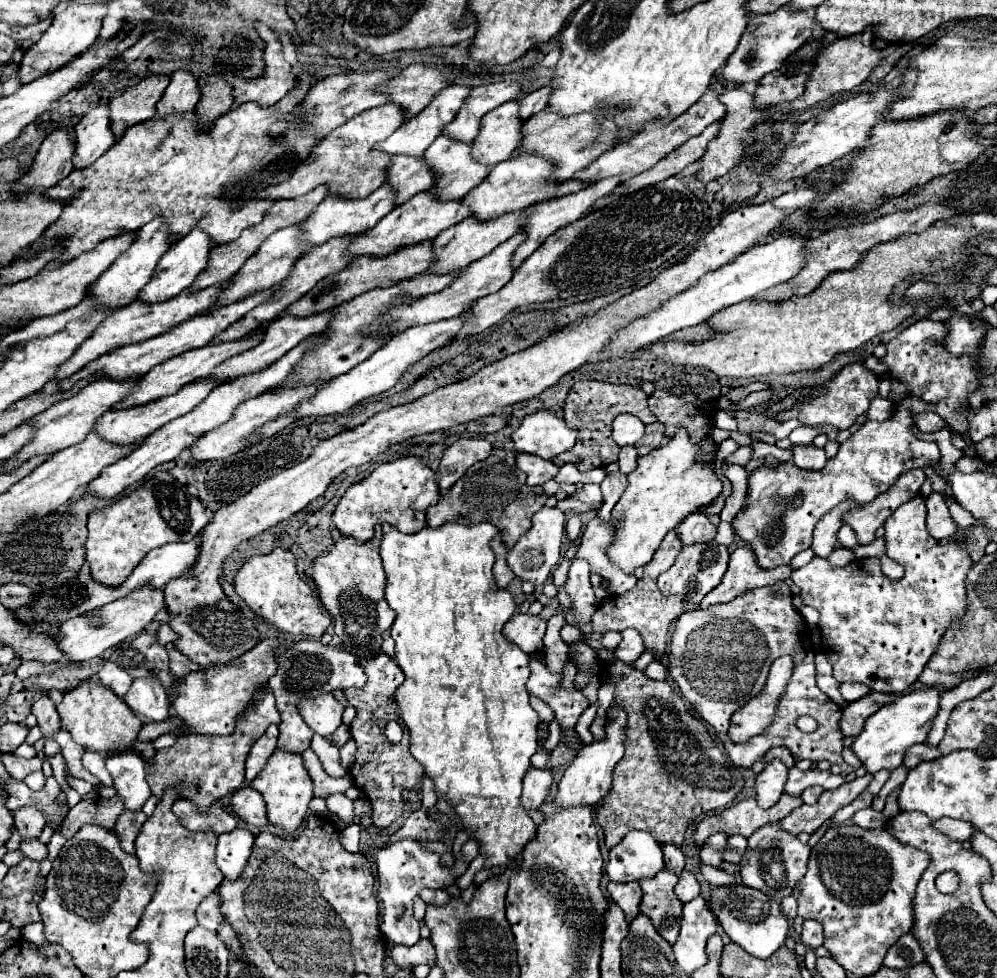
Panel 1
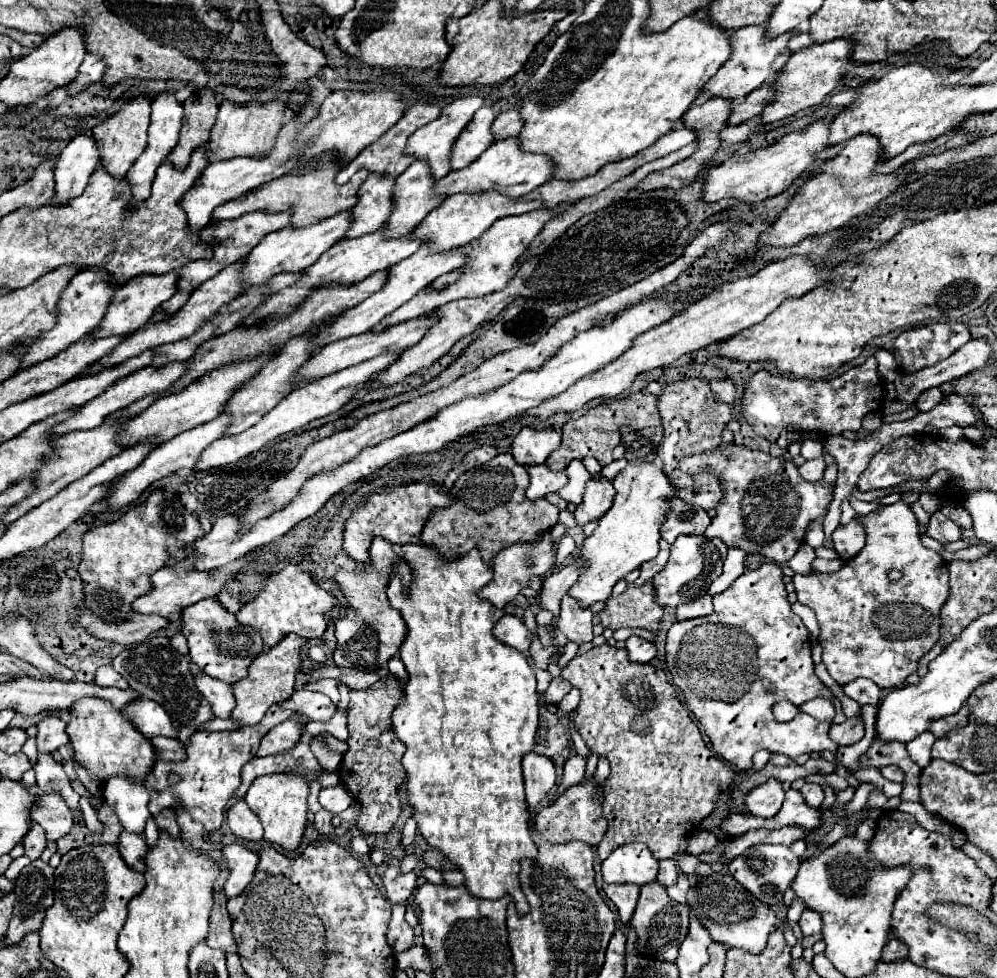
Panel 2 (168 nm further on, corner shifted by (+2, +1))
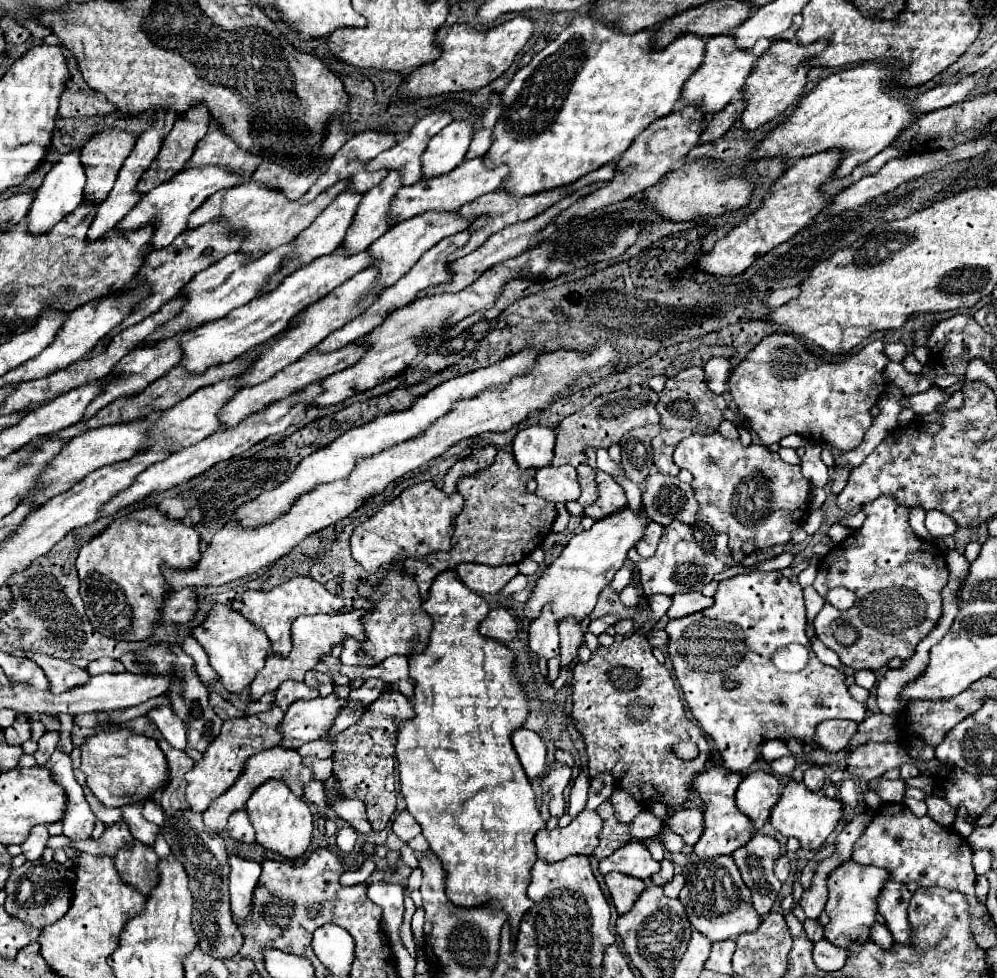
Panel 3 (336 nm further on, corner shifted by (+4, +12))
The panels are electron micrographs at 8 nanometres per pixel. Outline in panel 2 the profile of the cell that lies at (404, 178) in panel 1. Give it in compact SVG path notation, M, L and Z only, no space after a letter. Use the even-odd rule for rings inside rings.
M373 173L367 177L367 181L357 191L357 205L351 209L353 223L343 239L369 235L383 227L393 207L393 201L391 201L393 183L395 179L373 175Z

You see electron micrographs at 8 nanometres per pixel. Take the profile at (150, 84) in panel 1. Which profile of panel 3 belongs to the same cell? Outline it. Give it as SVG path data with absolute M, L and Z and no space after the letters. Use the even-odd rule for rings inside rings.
M111 128L107 132L99 132L99 136L91 136L91 140L85 142L81 148L81 162L87 174L87 198L97 202L107 198L123 160L135 146L135 140L137 136L133 132Z

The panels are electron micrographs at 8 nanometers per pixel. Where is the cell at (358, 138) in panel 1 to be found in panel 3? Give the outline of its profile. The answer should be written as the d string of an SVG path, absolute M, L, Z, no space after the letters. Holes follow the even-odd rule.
M249 180L245 184L237 184L235 188L215 192L215 196L211 196L211 200L207 200L207 204L199 206L191 214L187 228L197 228L219 216L223 216L223 218L227 216L227 220L233 228L243 228L243 230L247 228L247 240L243 242L241 252L249 252L251 256L257 256L261 252L269 252L271 248L277 248L281 244L295 240L295 236L299 236L299 232L305 230L315 220L315 216L319 216L319 212L323 212L335 200L335 196L345 192L349 188L349 184L351 184L349 180L339 180L331 190L321 192L309 204L303 204L301 200L287 200L287 196L283 192L279 192L277 188Z

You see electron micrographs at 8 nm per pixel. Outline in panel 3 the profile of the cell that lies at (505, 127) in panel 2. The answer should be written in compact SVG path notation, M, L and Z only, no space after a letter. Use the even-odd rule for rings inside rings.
M477 128L475 136L473 136L473 142L471 142L471 148L467 152L467 158L487 154L491 144L493 144L493 128Z

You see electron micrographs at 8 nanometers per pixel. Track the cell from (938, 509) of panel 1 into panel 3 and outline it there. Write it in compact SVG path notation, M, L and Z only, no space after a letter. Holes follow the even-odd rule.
M939 510L927 512L925 526L927 526L927 530L929 530L929 534L931 534L933 538L951 536L951 534L957 530L955 520L951 520L951 516L947 516L945 512L939 512Z

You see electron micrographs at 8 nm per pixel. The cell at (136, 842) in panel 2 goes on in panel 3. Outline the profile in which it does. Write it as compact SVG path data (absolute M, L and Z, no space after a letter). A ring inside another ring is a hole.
M133 840L117 852L115 866L129 886L143 894L149 894L155 888L159 876L157 860L159 858L153 848L147 848L147 844L139 844L139 840Z

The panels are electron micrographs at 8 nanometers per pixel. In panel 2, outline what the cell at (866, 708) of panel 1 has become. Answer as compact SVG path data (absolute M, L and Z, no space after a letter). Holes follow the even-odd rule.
M847 719L845 723L831 727L831 731L829 731L829 737L831 737L839 747L853 745L853 743L861 741L863 735L865 735L863 719Z

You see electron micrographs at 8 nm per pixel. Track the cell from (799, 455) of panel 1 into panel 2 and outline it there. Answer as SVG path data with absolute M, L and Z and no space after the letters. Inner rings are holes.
M813 459L813 461L805 461L801 467L799 467L799 473L803 479L815 483L815 481L821 481L823 479L823 471L825 471L825 461L823 459Z

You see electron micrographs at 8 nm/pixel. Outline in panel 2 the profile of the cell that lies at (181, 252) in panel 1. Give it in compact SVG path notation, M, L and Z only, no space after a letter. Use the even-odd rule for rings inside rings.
M175 271L165 273L165 275L141 275L139 279L131 279L129 283L125 283L123 287L119 287L113 293L113 299L111 299L113 303L109 303L105 319L97 325L97 329L89 337L91 339L101 339L101 337L107 337L107 335L123 337L123 335L135 333L137 329L147 325L151 315L159 309L159 305L165 303L177 291L175 283L177 283L177 273Z

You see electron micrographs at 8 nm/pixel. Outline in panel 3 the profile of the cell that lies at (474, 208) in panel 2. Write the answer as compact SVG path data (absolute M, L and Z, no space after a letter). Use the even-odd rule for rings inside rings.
M451 210L451 212L425 212L419 216L413 216L411 220L403 220L399 224L395 224L389 232L385 232L379 240L375 240L369 250L375 258L375 266L379 266L381 270L381 280L379 286L387 288L391 284L395 284L401 276L405 276L409 272L409 268L413 268L413 264L419 260L419 256L423 256L423 252L427 252L431 246L435 246L439 240L453 236L455 232L463 232L475 218L463 218L459 214L459 210Z

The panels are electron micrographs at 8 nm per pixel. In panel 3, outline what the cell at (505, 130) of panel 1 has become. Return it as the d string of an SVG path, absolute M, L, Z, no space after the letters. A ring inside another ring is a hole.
M463 118L453 120L439 136L433 136L427 150L423 152L423 176L439 176L457 168L469 150L475 120Z

